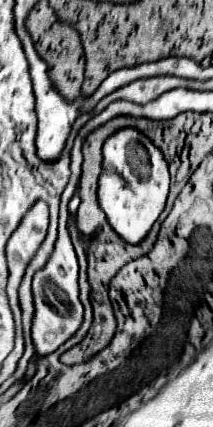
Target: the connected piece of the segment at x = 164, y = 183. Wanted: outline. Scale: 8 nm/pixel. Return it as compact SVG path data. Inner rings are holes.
M131 126L113 132L113 136L105 140L101 150L103 170L99 176L97 200L113 230L125 242L137 244L147 236L147 232L151 230L165 206L171 182L167 160L161 148L157 148L149 136Z

